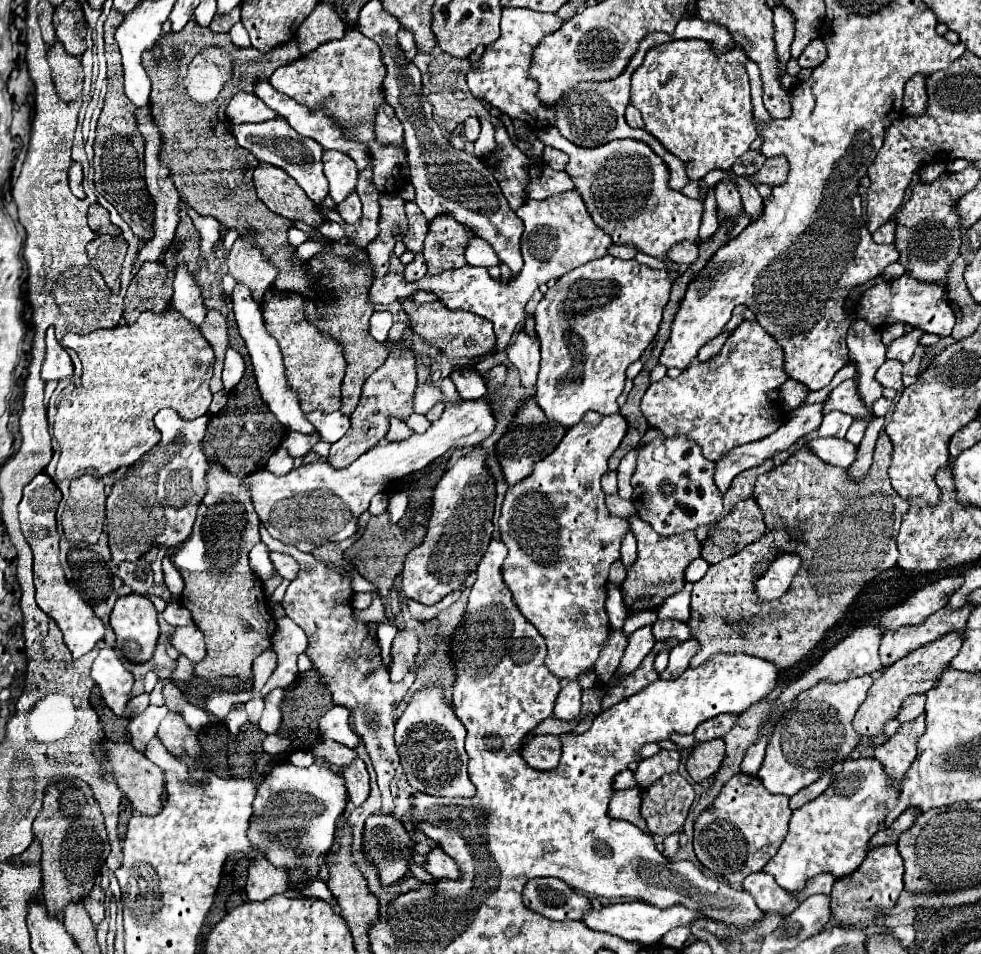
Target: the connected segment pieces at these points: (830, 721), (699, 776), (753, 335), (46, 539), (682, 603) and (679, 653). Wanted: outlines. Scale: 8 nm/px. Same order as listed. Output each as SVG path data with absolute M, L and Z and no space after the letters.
M866 674L844 682L824 680L822 684L812 686L814 692L804 690L800 696L796 696L790 710L784 712L776 722L766 746L764 762L758 770L758 778L768 792L794 796L800 788L816 782L824 770L832 768L838 760L846 760L852 754L860 742L860 734L854 730L852 720L870 686L872 678Z
M706 740L696 744L686 760L686 770L694 782L708 780L722 764L724 758L724 740Z
M746 320L730 334L718 356L708 362L692 362L674 380L664 376L660 382L650 384L640 408L650 428L660 430L664 436L688 436L700 444L704 458L718 462L734 446L762 440L780 428L784 408L768 400L766 394L788 380L782 364L780 344L756 320Z
M38 474L26 488L24 498L20 502L20 526L26 542L34 552L34 586L36 586L36 604L54 618L62 634L68 650L74 658L89 653L100 640L103 640L105 624L95 616L93 608L81 597L77 588L70 584L64 575L58 560L58 532L56 532L56 508L62 500L60 490L52 482L50 476Z
M686 584L676 596L670 596L664 600L664 604L658 608L658 618L676 618L676 620L688 620L690 618L690 590L692 584Z
M686 640L680 642L676 648L672 648L670 652L670 662L666 666L666 670L660 674L662 680L676 680L690 664L690 658L698 652L698 642L696 640Z

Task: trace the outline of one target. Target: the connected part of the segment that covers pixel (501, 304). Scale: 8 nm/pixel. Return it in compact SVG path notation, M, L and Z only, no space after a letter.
M538 162L538 164L530 164L528 174L530 174L530 182L526 186L526 194L532 199L528 199L516 212L526 226L526 230L522 234L524 266L516 276L511 277L509 282L492 278L489 275L486 268L498 266L500 260L490 244L484 244L482 238L474 236L466 248L466 260L470 266L446 270L446 272L434 274L434 276L426 274L424 278L420 278L416 282L408 282L404 276L400 276L396 272L388 272L382 278L374 278L374 282L370 286L368 302L372 306L392 304L394 300L410 298L418 290L432 292L438 296L438 300L444 306L448 306L448 310L468 310L468 312L474 312L474 314L490 320L494 324L494 332L498 336L496 350L504 350L510 342L514 328L520 322L524 322L524 318L526 318L524 306L538 286L546 284L552 278L560 278L566 272L570 272L594 258L606 256L606 250L612 244L610 236L592 222L580 192L568 192L574 190L574 184L564 170L552 170L544 162Z

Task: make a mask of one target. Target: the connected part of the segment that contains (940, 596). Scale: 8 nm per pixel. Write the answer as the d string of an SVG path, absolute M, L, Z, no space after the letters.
M948 576L938 582L932 582L918 592L914 592L904 604L888 610L882 614L880 620L876 620L878 628L884 628L884 634L896 632L904 626L916 626L924 622L928 616L944 608L950 600L950 596L960 590L964 584L964 576Z

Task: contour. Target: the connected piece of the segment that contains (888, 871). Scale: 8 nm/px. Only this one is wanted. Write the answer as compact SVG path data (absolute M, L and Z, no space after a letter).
M884 844L884 846L876 846L874 850L870 850L862 862L862 866L850 876L838 878L834 882L832 888L832 916L848 926L850 922L866 922L872 924L876 912L886 912L888 908L892 908L904 888L902 882L904 876L904 864L902 864L902 856L896 850L896 844Z

